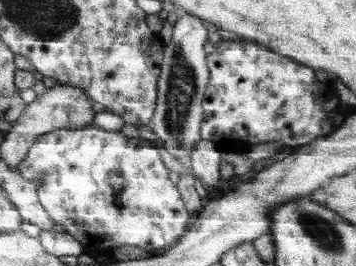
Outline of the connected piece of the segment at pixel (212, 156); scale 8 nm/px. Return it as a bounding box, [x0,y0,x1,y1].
[189,139,224,186]

